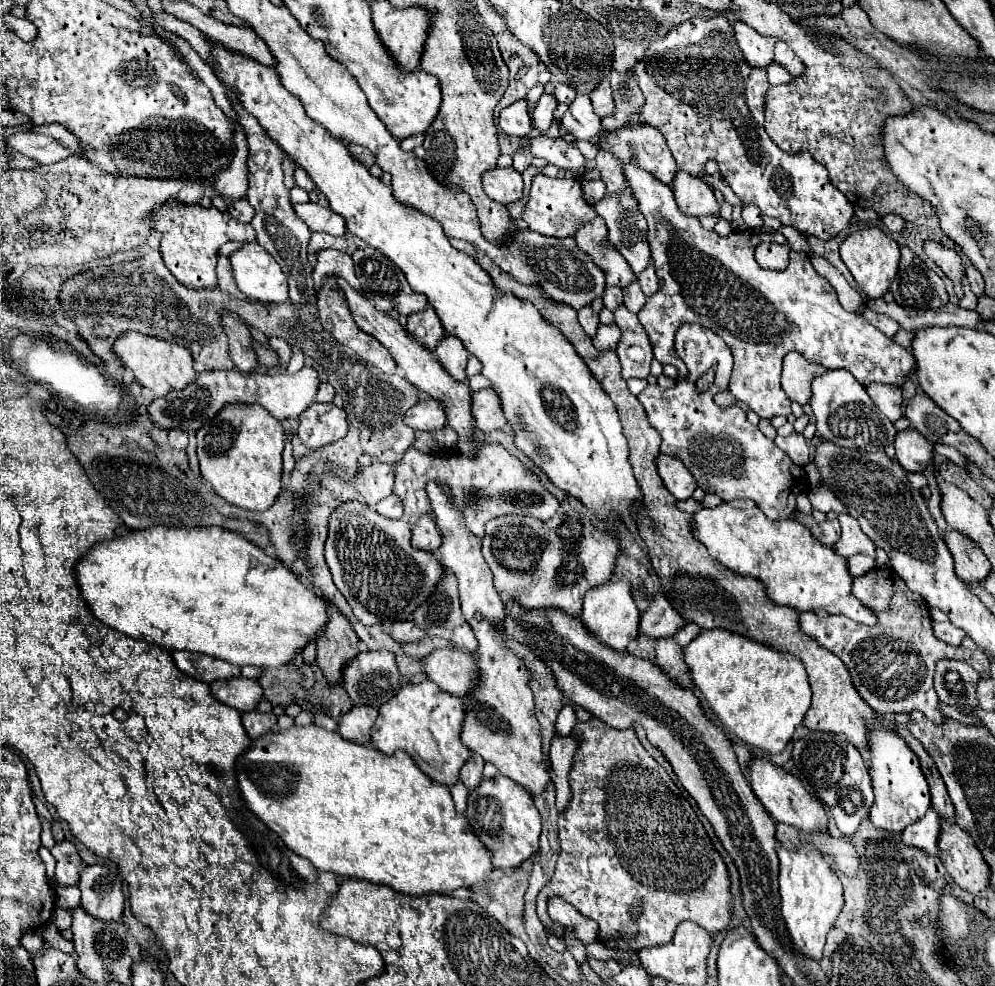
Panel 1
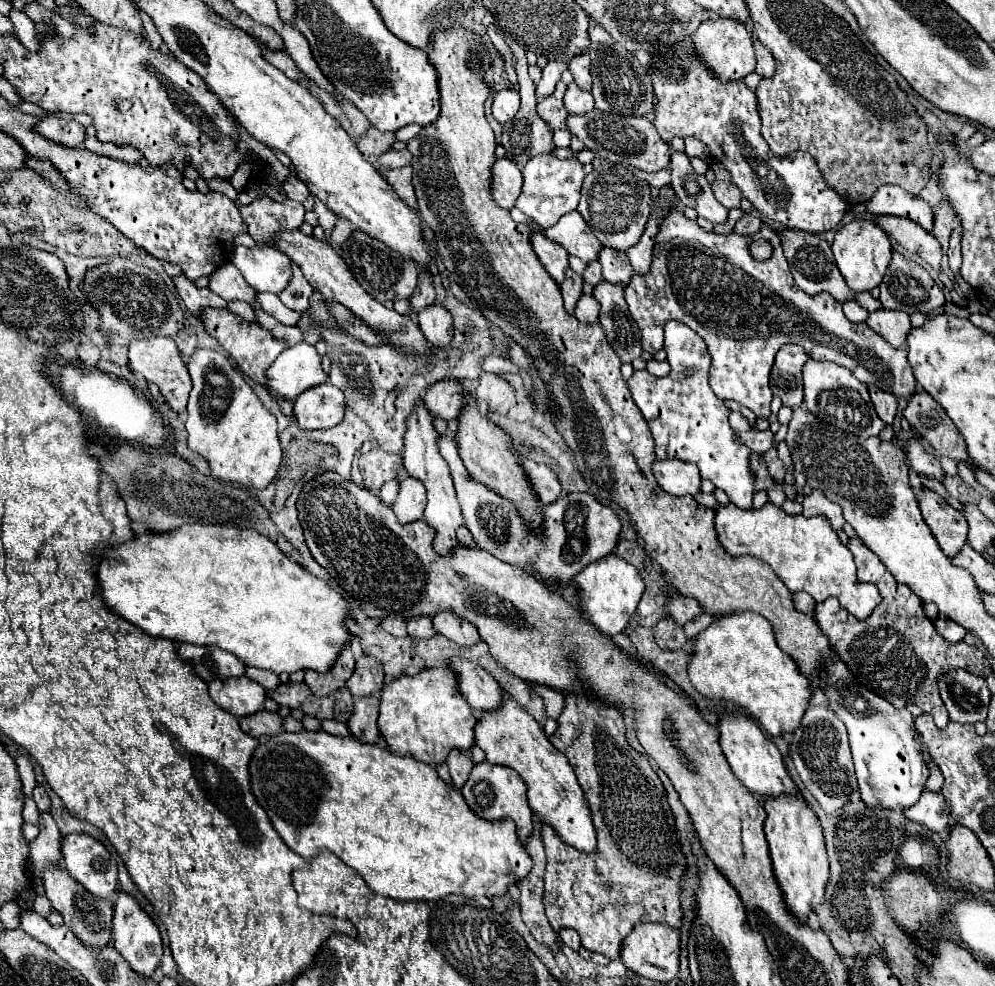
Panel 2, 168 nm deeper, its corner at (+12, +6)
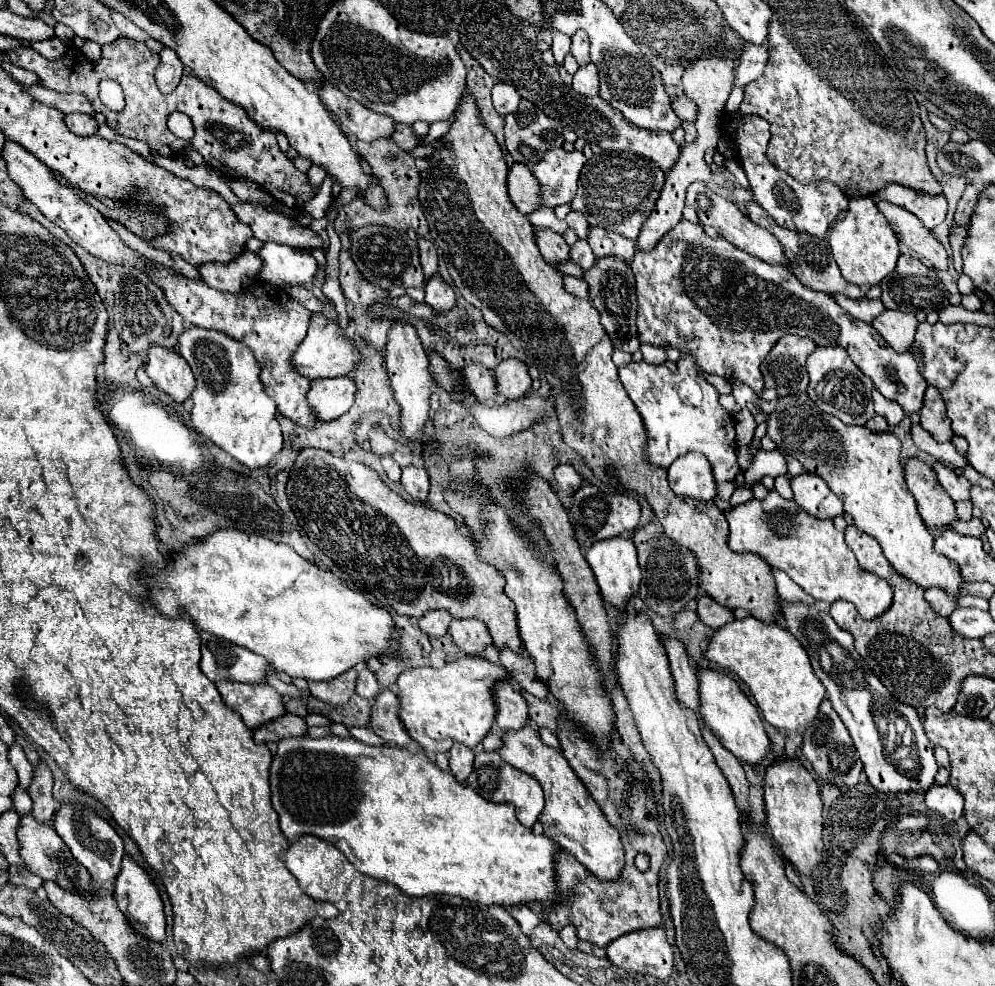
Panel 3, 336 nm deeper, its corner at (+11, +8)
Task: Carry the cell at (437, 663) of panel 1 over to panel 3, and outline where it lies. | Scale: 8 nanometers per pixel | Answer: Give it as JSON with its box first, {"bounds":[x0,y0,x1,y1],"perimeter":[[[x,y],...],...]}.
{"bounds":[496,683,530,731],"perimeter":[[[498,683],[496,685],[496,723],[502,731],[518,731],[524,727],[530,719],[526,699],[510,685],[510,683]]]}

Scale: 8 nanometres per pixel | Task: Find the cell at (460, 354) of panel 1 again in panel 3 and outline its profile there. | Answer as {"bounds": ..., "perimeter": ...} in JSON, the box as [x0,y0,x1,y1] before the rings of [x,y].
{"bounds":[424,273,456,313],"perimeter":[[[438,273],[426,281],[424,289],[426,289],[426,303],[432,305],[436,313],[446,313],[450,307],[456,305],[454,289]]]}

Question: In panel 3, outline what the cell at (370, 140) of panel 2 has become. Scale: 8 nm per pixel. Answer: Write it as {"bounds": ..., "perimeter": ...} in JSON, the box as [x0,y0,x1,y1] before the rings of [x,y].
{"bounds":[392,125,422,151],"perimeter":[[[398,125],[396,131],[394,131],[394,135],[392,135],[392,139],[396,141],[398,147],[402,147],[402,149],[406,149],[406,151],[412,151],[412,149],[418,147],[420,141],[422,141],[422,137],[418,137],[418,135],[412,131],[410,125],[408,125],[408,127]]]}

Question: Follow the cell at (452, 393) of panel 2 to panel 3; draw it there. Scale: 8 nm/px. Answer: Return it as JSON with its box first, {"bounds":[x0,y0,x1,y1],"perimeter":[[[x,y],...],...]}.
{"bounds":[460,365,498,401],"perimeter":[[[468,365],[466,369],[460,371],[464,375],[466,387],[472,391],[472,395],[478,401],[488,401],[488,399],[496,399],[498,391],[496,391],[496,381],[494,381],[494,373],[482,365]]]}

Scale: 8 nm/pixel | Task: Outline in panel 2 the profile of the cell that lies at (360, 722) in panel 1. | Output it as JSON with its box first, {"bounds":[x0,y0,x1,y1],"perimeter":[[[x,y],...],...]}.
{"bounds":[347,697,381,743],"perimeter":[[[363,697],[355,701],[353,715],[347,721],[347,727],[355,739],[361,743],[375,743],[381,735],[377,729],[377,715],[379,715],[379,699],[377,697]]]}

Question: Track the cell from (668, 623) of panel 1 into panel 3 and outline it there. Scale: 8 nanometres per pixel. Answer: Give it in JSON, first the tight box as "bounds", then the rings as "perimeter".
{"bounds":[696,595,736,629],"perimeter":[[[704,595],[704,597],[698,599],[698,609],[696,609],[696,611],[698,611],[700,621],[702,621],[704,625],[712,627],[712,629],[720,629],[722,625],[726,625],[726,623],[730,623],[730,621],[736,619],[734,613],[732,613],[732,609],[716,603],[716,601],[714,601],[712,597],[708,597],[708,595]]]}

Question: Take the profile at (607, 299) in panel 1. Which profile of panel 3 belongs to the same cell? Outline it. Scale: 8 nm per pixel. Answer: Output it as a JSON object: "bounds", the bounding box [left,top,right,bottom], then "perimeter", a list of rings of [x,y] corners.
{"bounds":[570,239,596,269],"perimeter":[[[578,239],[578,241],[570,247],[570,259],[572,259],[574,263],[578,263],[582,269],[590,269],[590,267],[594,265],[594,261],[596,261],[590,245],[588,245],[586,241],[582,241],[582,239]]]}

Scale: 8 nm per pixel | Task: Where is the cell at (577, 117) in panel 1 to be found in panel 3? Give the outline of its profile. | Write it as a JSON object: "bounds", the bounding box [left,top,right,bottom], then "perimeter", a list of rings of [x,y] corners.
{"bounds":[572,63,600,95],"perimeter":[[[588,63],[584,67],[578,67],[578,71],[574,73],[572,87],[582,95],[596,95],[598,87],[600,87],[600,77],[598,77],[596,65]]]}

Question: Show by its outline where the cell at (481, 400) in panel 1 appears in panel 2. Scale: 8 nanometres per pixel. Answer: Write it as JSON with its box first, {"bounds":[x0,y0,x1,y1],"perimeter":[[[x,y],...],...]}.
{"bounds":[475,373,515,415],"perimeter":[[[481,373],[475,397],[485,401],[491,413],[499,415],[507,415],[507,411],[515,405],[515,391],[501,377],[493,373]]]}

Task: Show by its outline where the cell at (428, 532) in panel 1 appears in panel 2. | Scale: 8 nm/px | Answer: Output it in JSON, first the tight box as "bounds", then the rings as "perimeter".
{"bounds":[391,477,425,523],"perimeter":[[[401,477],[401,487],[395,503],[391,505],[399,523],[413,523],[423,517],[425,509],[425,489],[413,477]]]}

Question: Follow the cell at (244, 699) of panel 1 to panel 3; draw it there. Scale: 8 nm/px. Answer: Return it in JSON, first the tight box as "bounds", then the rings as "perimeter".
{"bounds":[216,681,288,731],"perimeter":[[[220,681],[216,683],[216,687],[220,689],[224,703],[242,717],[244,725],[250,731],[254,731],[256,727],[260,727],[260,723],[266,723],[268,719],[278,719],[280,715],[288,713],[282,697],[268,683],[250,685],[236,681]]]}

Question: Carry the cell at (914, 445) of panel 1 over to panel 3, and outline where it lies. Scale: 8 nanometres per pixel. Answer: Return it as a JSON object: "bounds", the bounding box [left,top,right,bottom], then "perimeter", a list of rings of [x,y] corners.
{"bounds":[934,461,972,503],"perimeter":[[[940,461],[934,463],[934,471],[936,471],[936,475],[938,475],[940,485],[942,485],[942,487],[946,489],[946,493],[952,497],[952,501],[956,501],[956,503],[958,503],[958,501],[970,501],[968,491],[972,489],[972,485],[970,485],[970,481],[968,481],[964,475],[956,475],[950,465],[944,465],[944,463],[940,463]]]}

